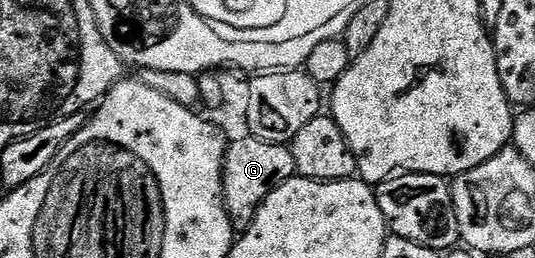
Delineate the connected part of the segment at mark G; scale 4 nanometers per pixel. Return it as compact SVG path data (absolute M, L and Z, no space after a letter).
M244 137L228 144L223 165L223 201L234 232L245 231L259 213L263 201L279 185L297 175L292 146Z

